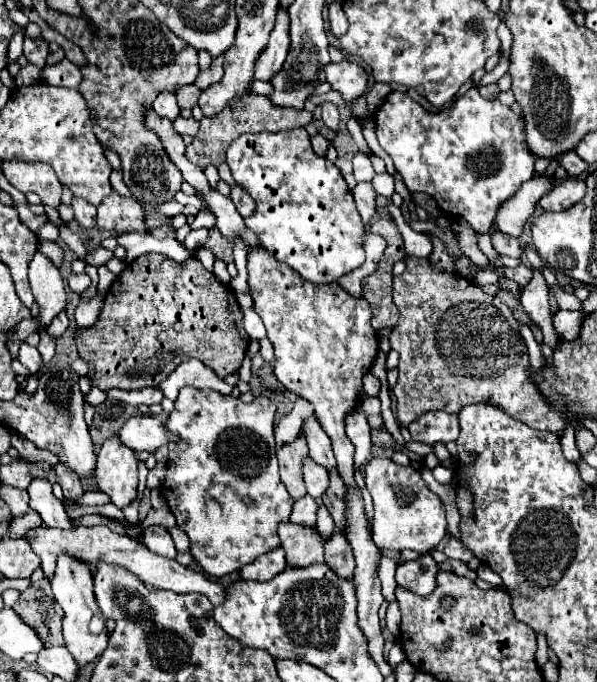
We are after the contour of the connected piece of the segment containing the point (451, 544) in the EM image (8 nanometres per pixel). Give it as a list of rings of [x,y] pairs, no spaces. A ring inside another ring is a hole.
[[[454,537],[448,541],[447,545],[445,545],[443,553],[445,553],[450,559],[461,560],[465,563],[468,563],[474,556],[473,553],[463,545],[463,543],[455,541]]]

